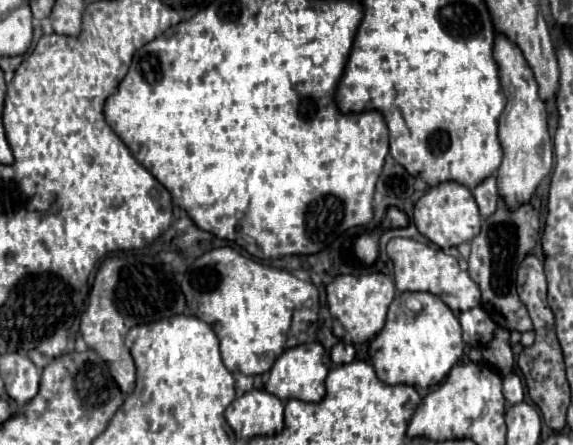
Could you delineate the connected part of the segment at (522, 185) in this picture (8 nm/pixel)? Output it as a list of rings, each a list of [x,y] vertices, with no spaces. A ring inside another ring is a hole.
[[[505,35],[495,39],[495,61],[501,73],[501,87],[507,95],[507,107],[499,117],[499,143],[503,149],[503,163],[497,169],[499,197],[507,205],[529,203],[537,185],[553,167],[553,145],[547,131],[547,107],[537,95],[537,83],[527,67],[521,51]]]

